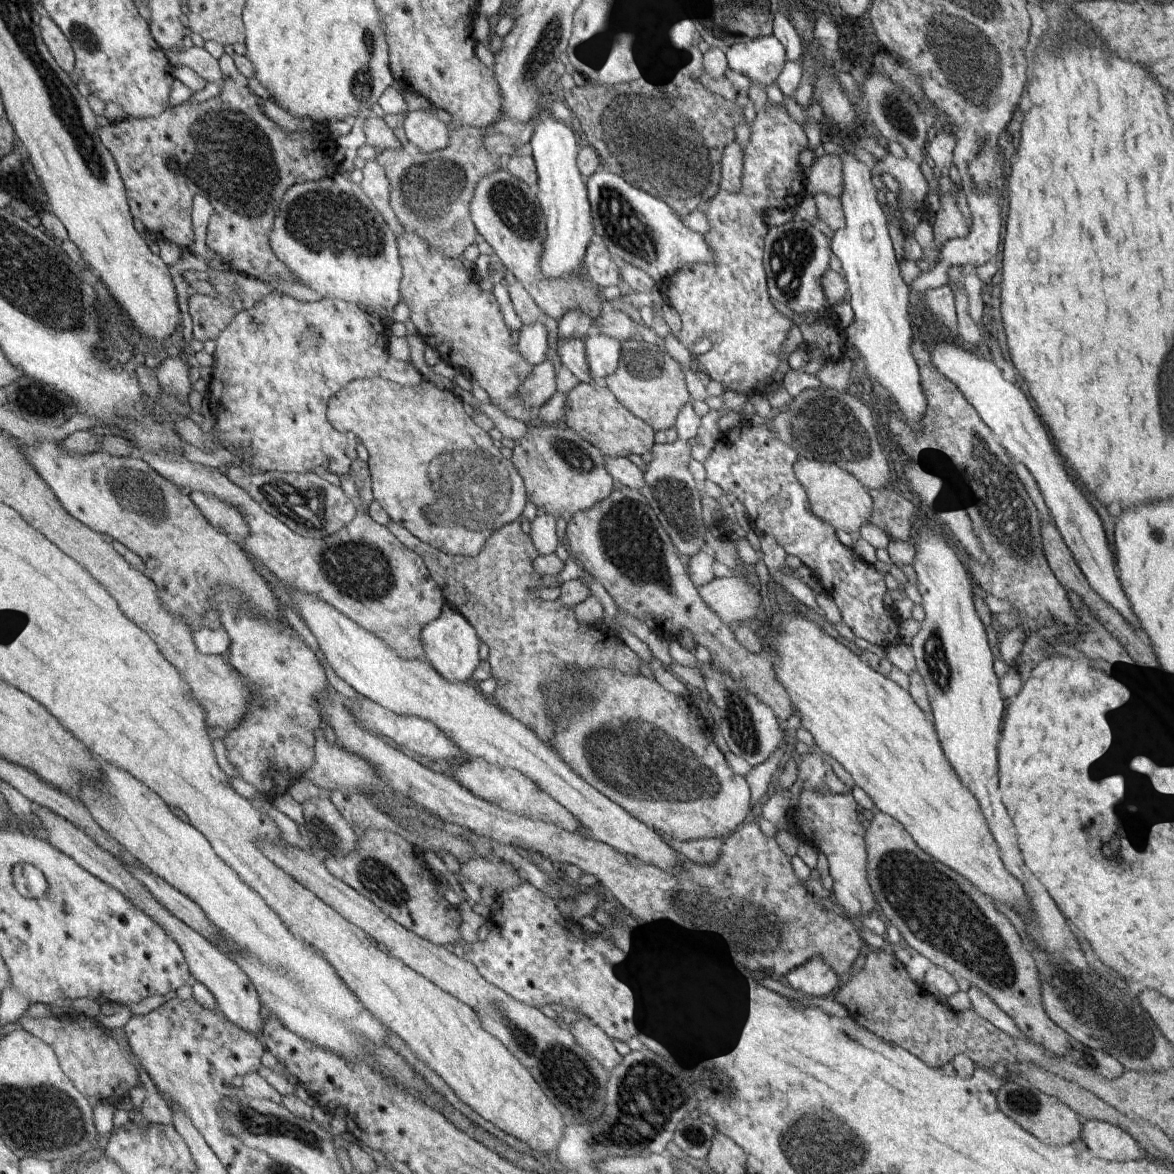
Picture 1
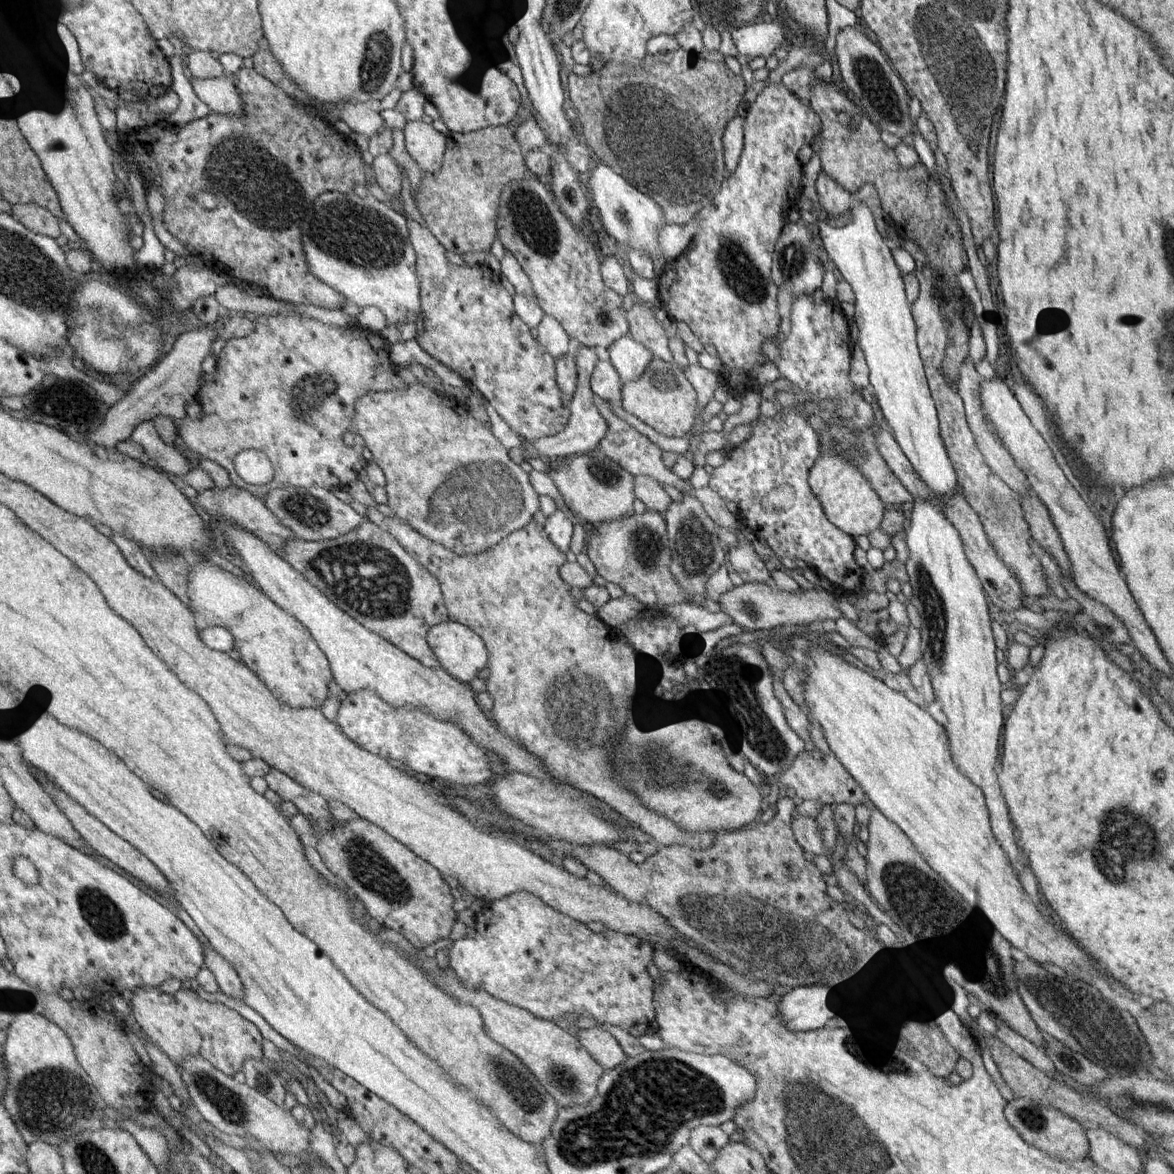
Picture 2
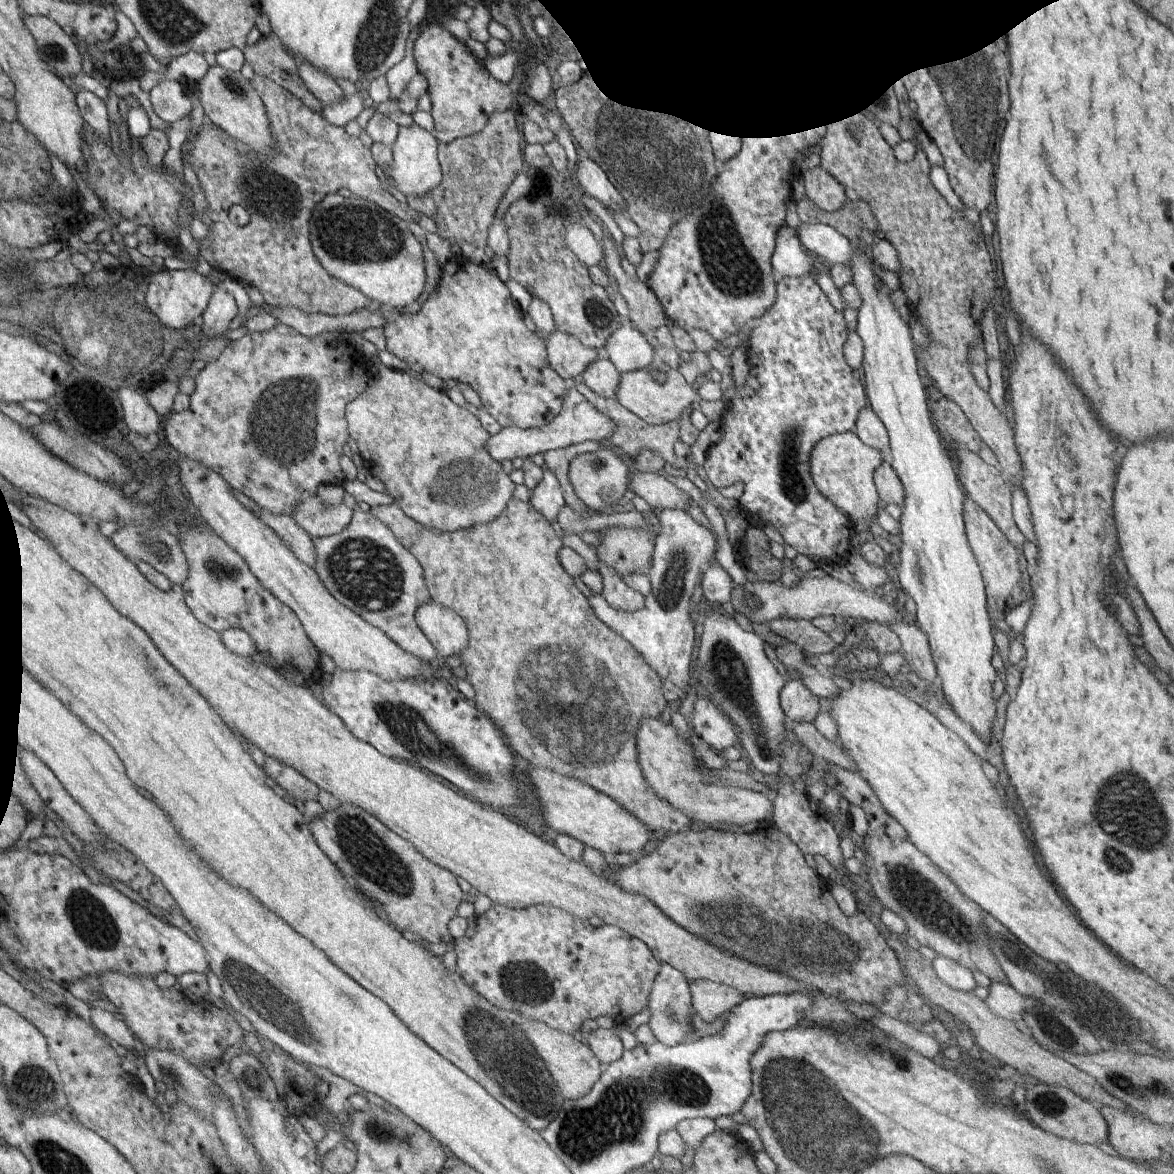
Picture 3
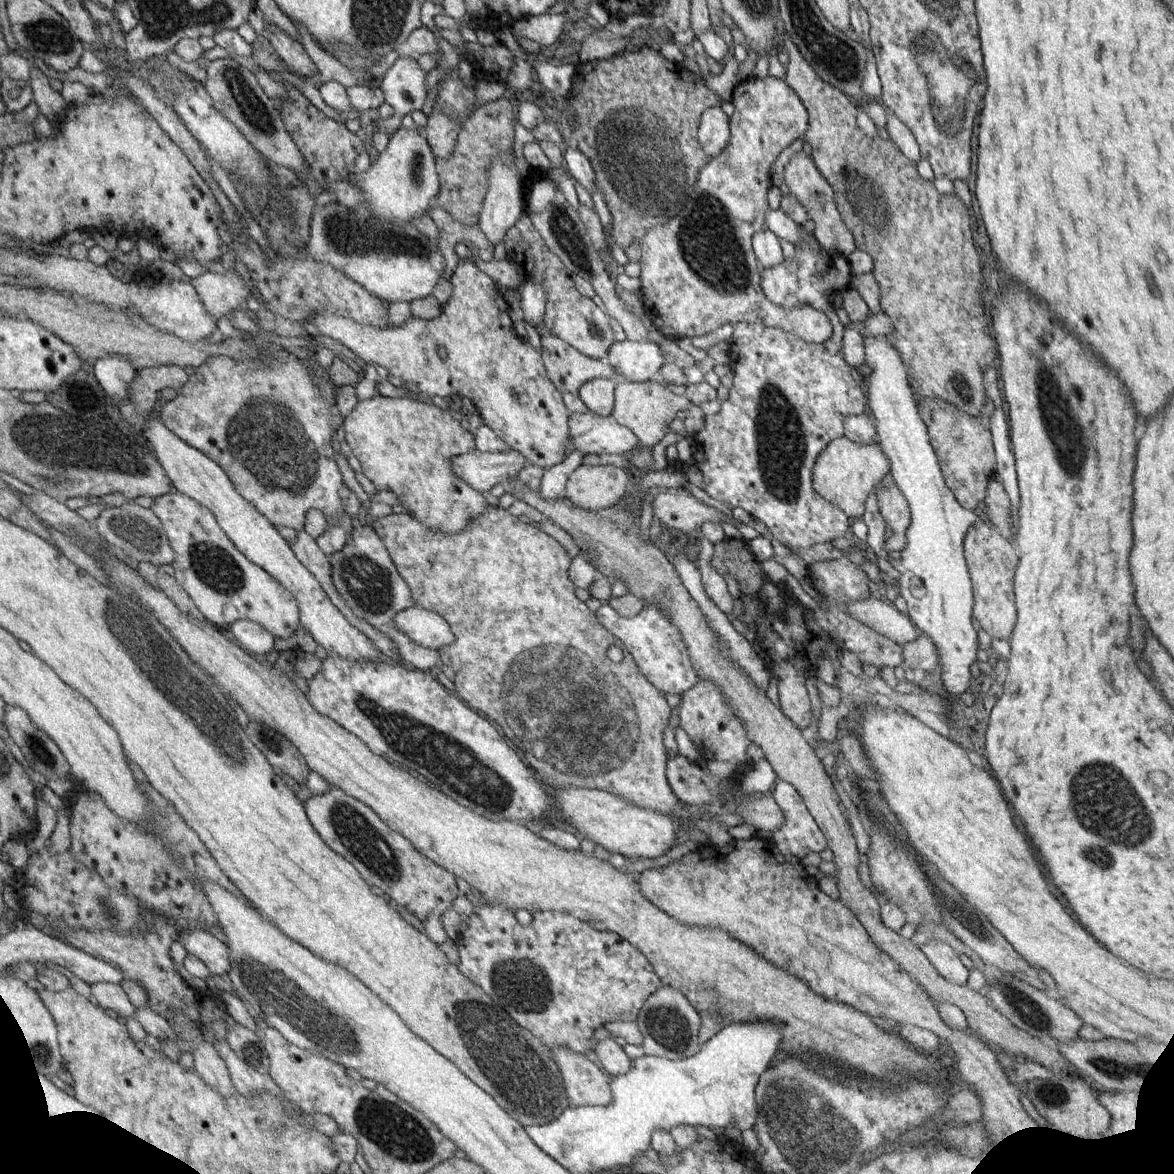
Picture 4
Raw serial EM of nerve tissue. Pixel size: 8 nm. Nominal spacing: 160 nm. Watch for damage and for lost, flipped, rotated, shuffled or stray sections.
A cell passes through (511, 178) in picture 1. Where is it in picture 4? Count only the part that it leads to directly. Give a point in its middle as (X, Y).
(568, 314)

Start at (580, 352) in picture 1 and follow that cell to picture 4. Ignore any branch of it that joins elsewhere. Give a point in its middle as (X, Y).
(598, 395)

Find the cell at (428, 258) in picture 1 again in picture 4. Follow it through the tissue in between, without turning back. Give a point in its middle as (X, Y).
(473, 351)

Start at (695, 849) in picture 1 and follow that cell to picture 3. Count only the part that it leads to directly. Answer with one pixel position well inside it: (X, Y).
(569, 692)

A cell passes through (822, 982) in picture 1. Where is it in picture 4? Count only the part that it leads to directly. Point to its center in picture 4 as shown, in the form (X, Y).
(716, 1087)

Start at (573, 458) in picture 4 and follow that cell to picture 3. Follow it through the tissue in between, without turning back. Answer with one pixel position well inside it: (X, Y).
(548, 500)

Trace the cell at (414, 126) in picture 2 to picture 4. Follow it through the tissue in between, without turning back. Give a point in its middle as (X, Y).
(398, 187)

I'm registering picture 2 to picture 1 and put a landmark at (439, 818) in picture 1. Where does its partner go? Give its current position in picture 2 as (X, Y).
(440, 824)

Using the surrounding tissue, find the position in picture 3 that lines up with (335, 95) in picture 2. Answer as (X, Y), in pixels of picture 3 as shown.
(327, 92)

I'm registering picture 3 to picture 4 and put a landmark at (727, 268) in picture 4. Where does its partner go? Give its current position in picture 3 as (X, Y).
(734, 260)

